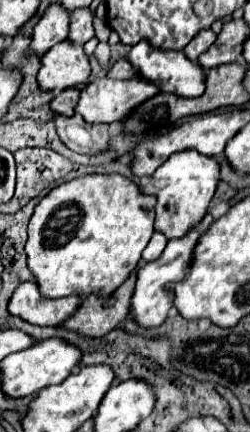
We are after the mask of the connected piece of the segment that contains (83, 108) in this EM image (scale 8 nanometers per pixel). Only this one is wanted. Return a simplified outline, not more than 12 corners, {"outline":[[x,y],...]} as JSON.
{"outline":[[141,77],[95,79],[75,113],[89,123],[121,121],[159,93]]}

